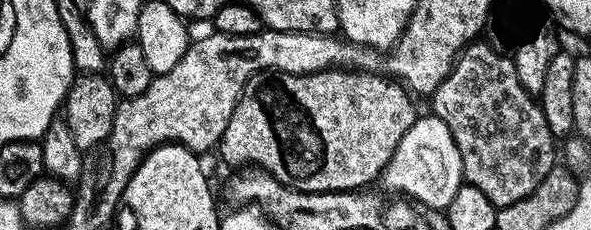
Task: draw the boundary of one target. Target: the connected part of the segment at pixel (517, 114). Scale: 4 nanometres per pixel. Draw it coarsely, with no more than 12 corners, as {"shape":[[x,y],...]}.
{"shape":[[485,40],[432,94],[464,181],[500,208],[553,170],[555,135]]}

